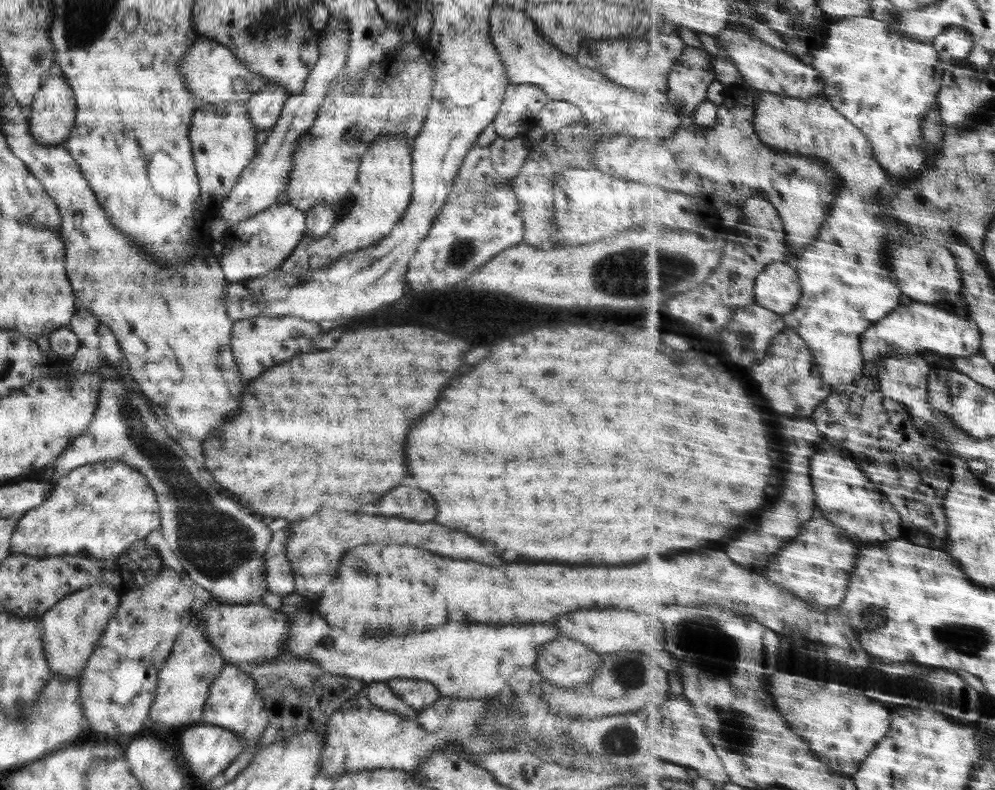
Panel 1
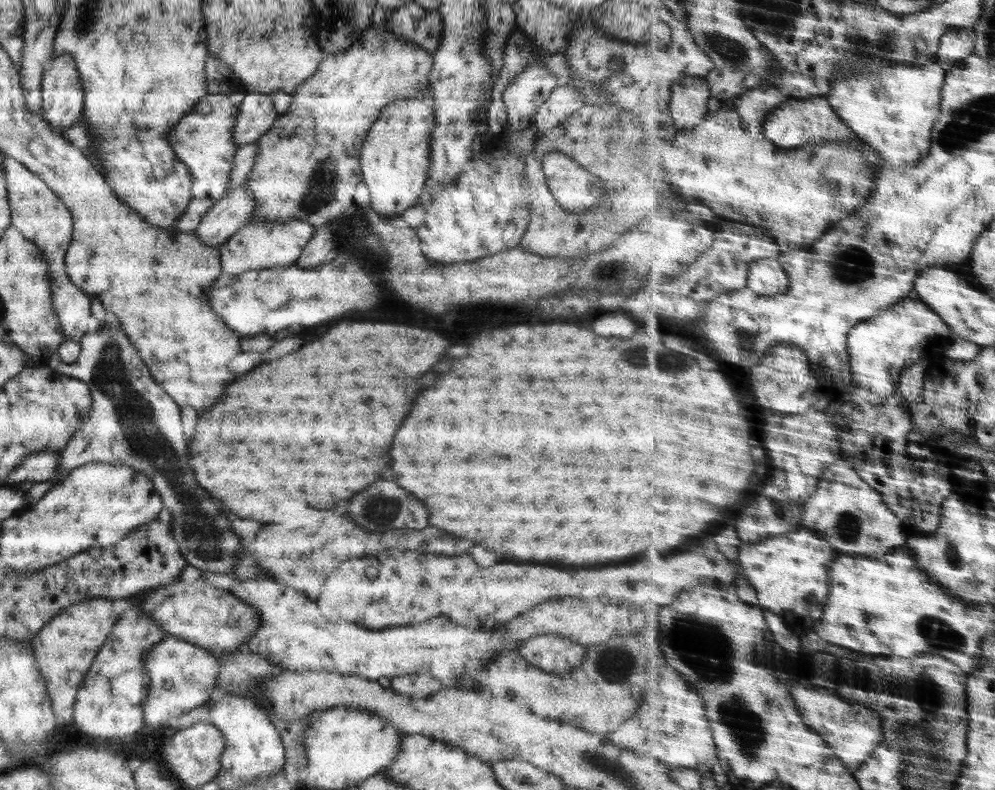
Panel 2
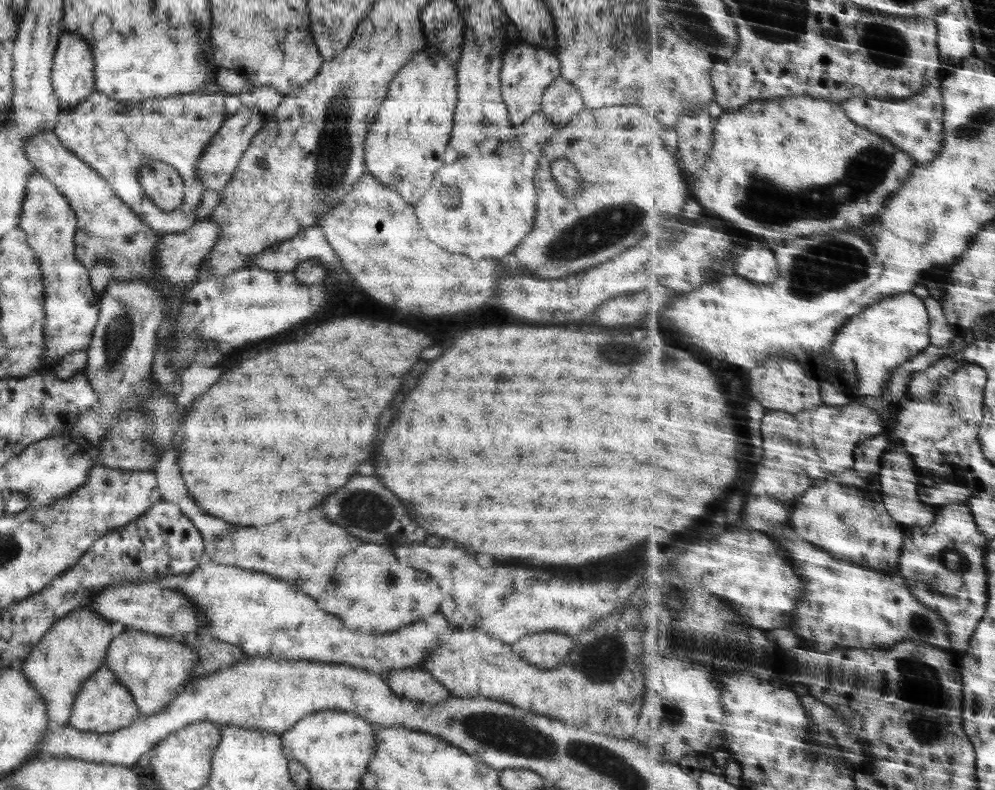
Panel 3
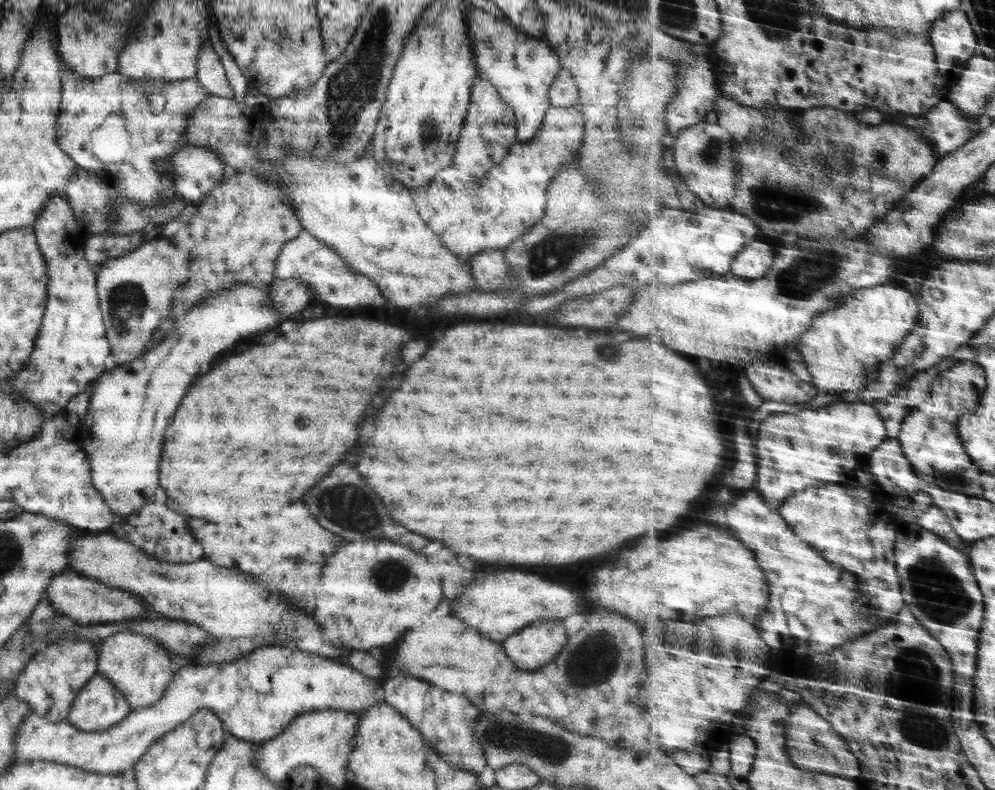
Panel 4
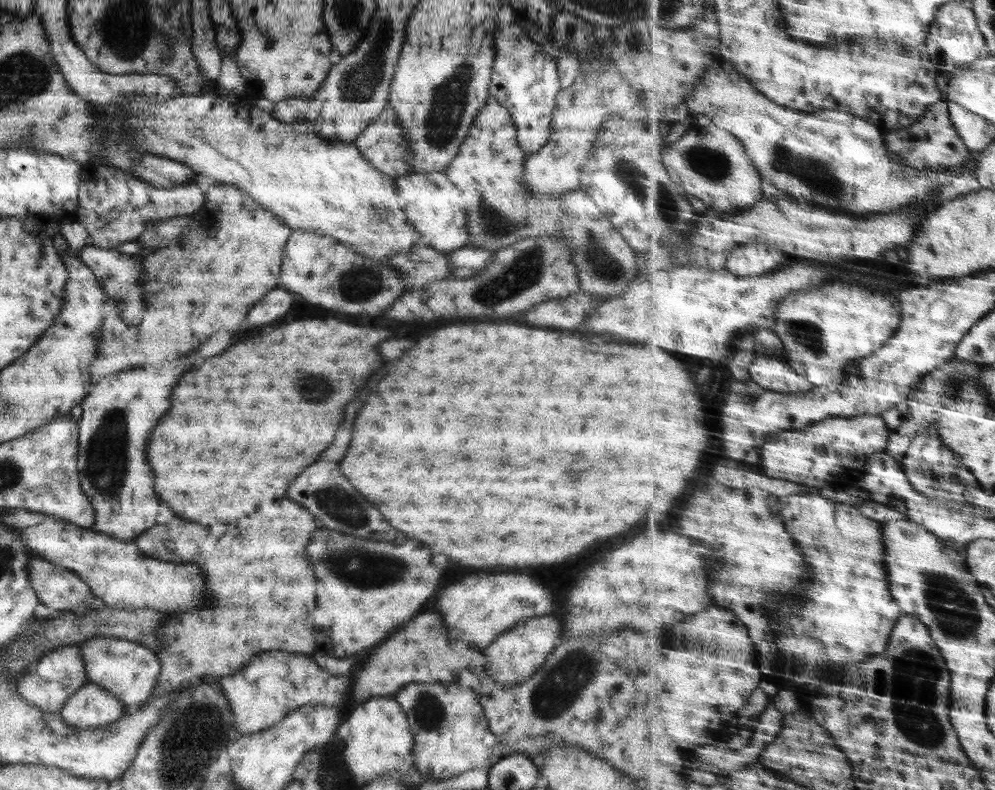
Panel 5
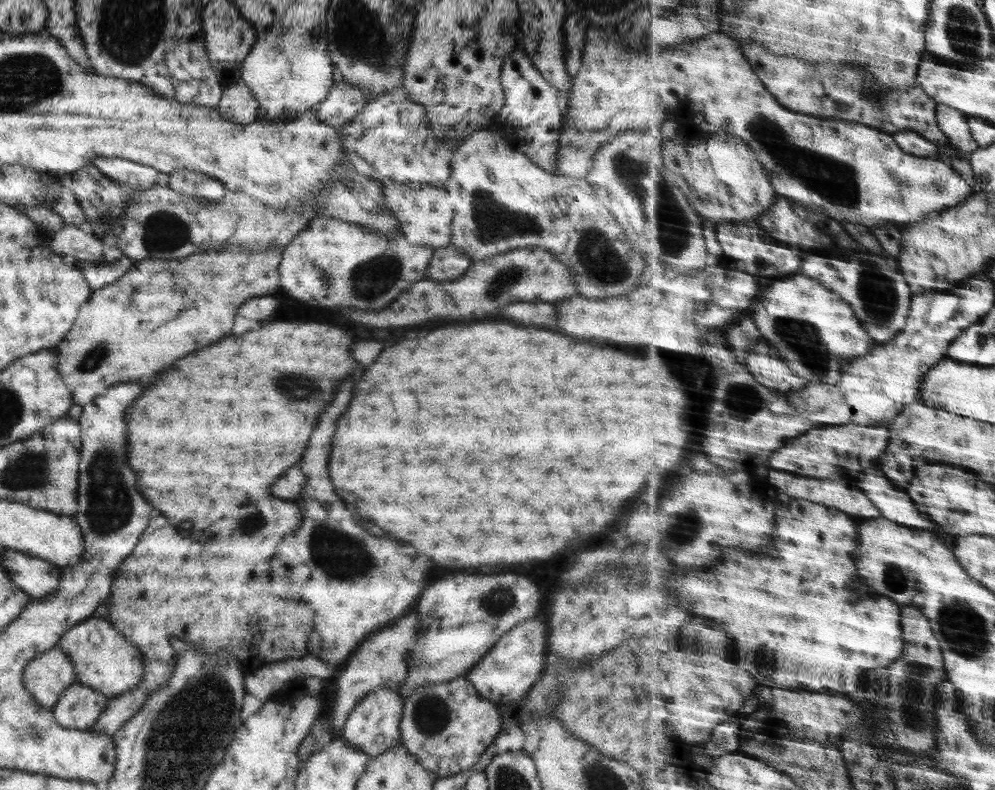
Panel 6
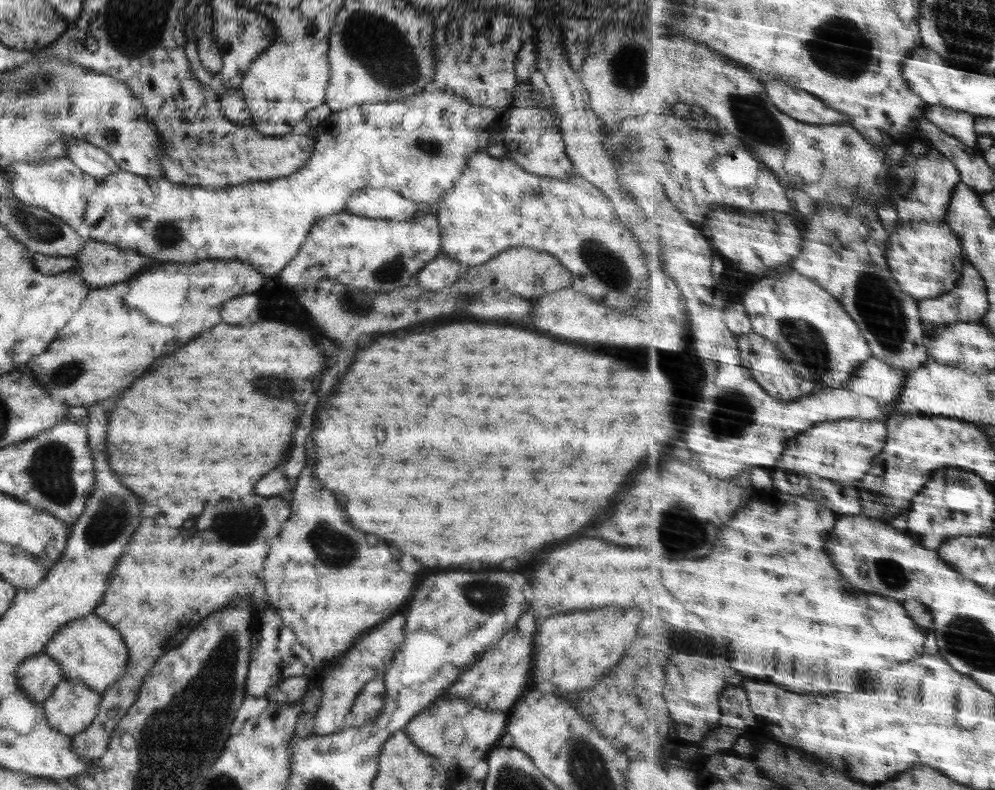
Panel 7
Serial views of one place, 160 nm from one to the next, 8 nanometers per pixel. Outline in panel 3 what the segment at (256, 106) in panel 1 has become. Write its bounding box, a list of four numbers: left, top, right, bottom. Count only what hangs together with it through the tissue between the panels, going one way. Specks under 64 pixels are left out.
[195,105,262,190]

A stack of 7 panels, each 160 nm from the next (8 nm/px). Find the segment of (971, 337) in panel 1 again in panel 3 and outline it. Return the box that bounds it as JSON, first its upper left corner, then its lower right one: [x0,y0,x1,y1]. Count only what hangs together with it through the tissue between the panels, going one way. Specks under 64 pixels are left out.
[826,293,931,396]

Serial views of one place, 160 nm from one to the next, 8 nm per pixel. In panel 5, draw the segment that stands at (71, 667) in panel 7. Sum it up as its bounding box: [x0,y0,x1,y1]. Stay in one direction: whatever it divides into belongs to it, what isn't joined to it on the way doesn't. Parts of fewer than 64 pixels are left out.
[78,636,160,706]

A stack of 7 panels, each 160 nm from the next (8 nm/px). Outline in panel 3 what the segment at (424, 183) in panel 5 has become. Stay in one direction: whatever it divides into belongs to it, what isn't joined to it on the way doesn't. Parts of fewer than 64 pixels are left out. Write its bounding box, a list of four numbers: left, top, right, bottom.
[413,110,558,260]

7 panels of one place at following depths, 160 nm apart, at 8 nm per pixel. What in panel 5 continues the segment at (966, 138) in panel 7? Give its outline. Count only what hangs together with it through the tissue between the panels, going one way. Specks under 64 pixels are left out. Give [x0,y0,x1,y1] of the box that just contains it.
[884,100,974,172]

